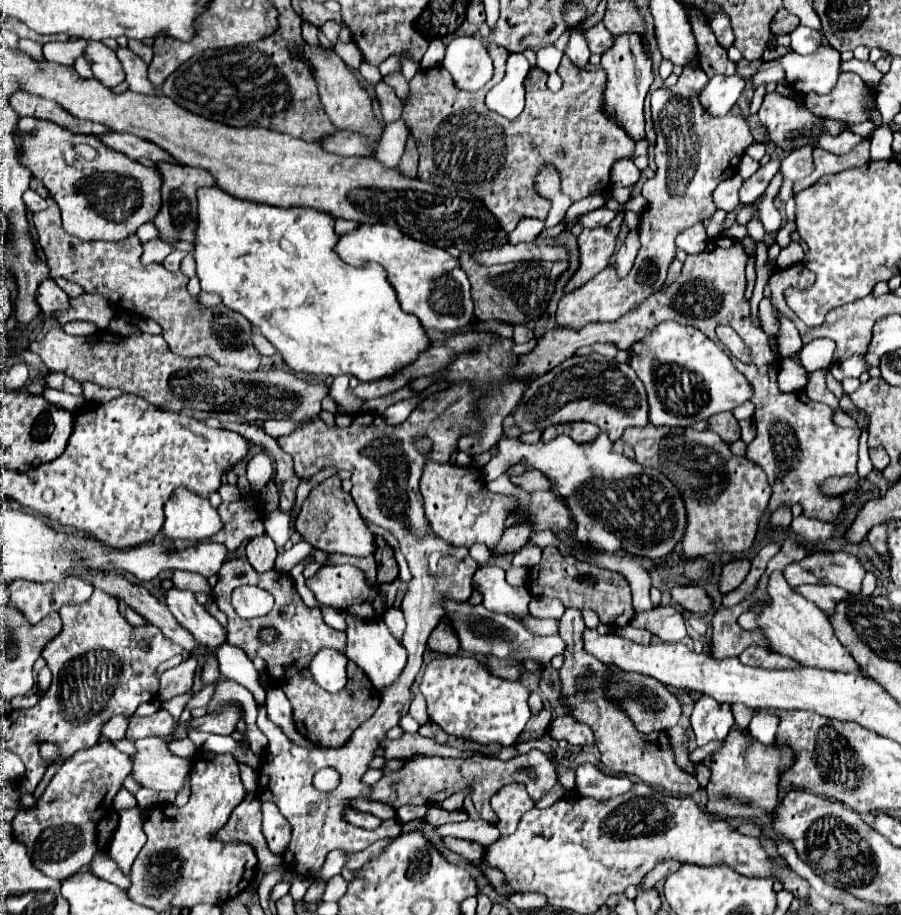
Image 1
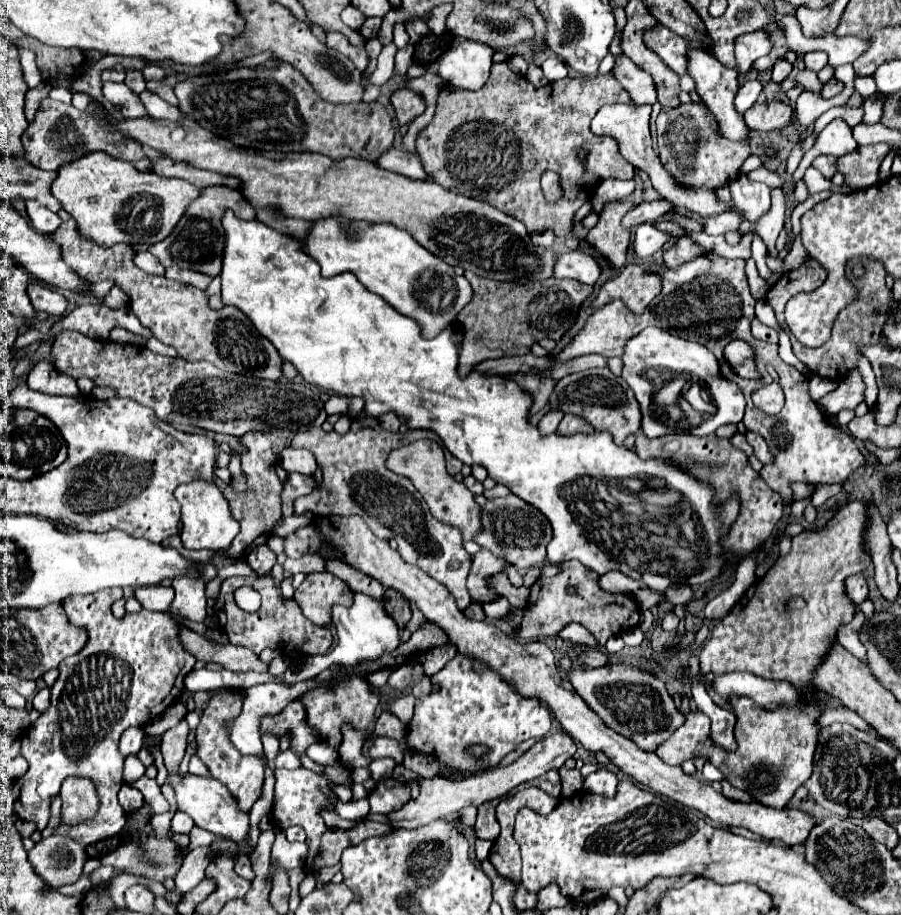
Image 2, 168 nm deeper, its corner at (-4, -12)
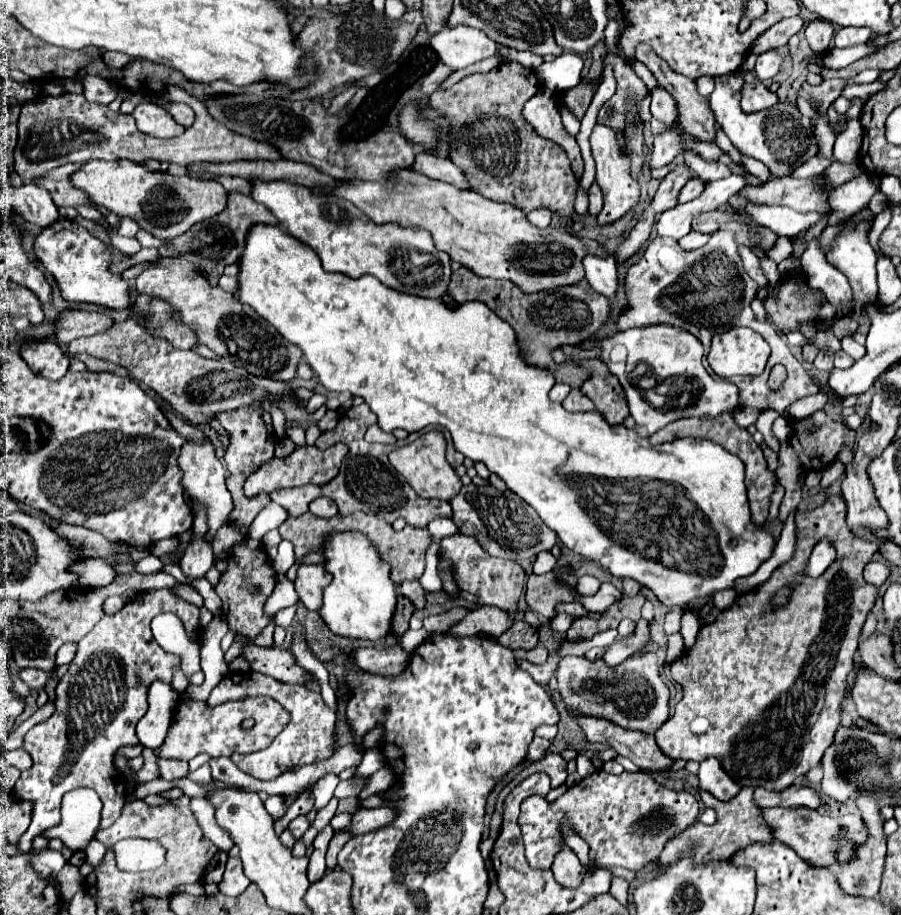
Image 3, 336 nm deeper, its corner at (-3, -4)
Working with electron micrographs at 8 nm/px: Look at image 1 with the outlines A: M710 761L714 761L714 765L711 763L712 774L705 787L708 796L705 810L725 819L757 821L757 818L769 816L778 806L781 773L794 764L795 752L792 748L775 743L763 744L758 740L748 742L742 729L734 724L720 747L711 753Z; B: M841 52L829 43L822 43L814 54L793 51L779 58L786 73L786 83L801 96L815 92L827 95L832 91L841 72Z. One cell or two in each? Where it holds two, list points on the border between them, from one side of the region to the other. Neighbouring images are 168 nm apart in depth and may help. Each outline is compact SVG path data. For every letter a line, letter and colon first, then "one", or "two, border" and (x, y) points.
A: one
B: one

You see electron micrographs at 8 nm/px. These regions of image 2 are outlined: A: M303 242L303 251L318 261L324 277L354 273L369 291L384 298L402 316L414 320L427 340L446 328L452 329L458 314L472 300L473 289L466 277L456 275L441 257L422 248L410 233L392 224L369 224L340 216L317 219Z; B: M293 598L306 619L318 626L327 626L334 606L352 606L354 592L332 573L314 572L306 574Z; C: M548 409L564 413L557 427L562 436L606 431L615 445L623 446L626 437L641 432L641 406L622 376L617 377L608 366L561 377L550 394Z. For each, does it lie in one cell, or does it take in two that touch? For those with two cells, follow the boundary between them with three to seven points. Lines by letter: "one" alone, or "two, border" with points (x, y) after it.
A: one
B: one
C: two, border (564, 416), (566, 414), (580, 416), (595, 431)

